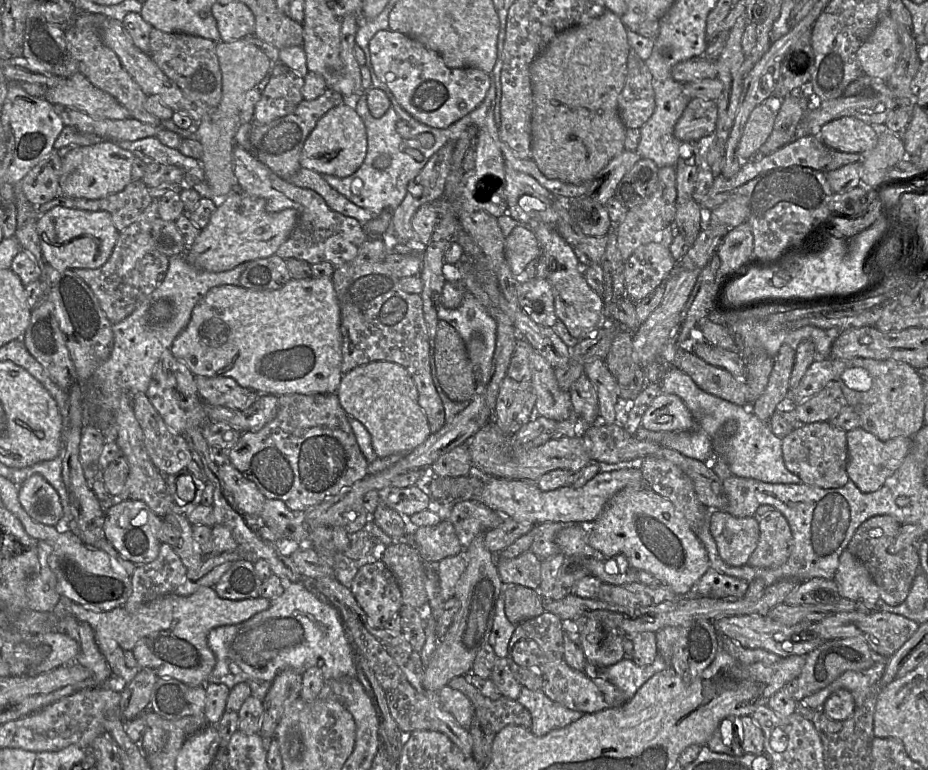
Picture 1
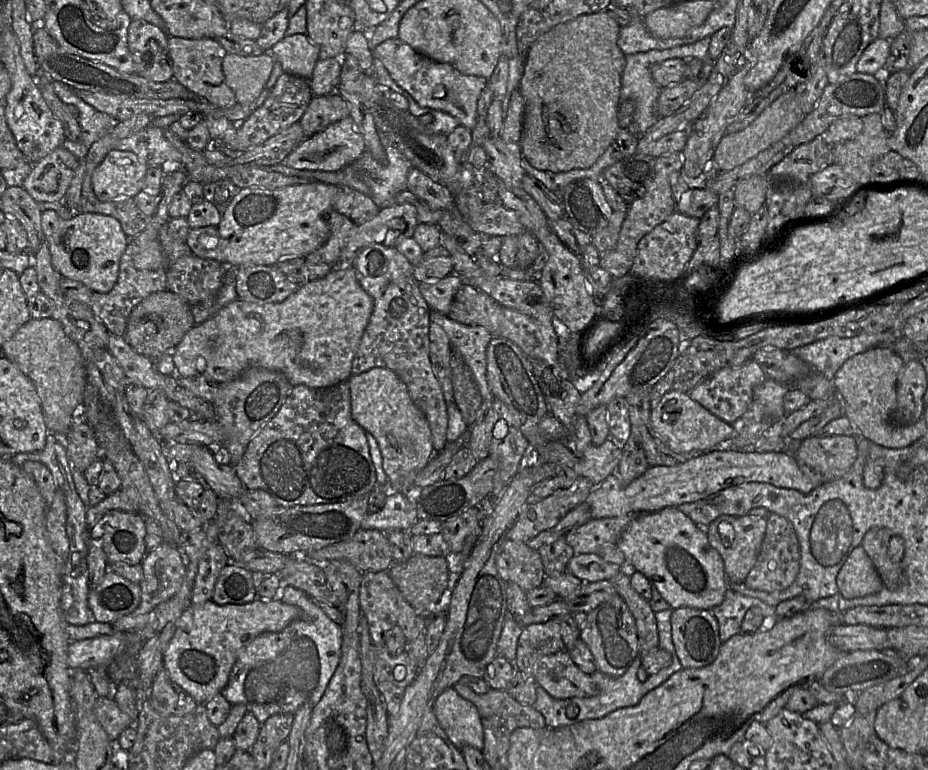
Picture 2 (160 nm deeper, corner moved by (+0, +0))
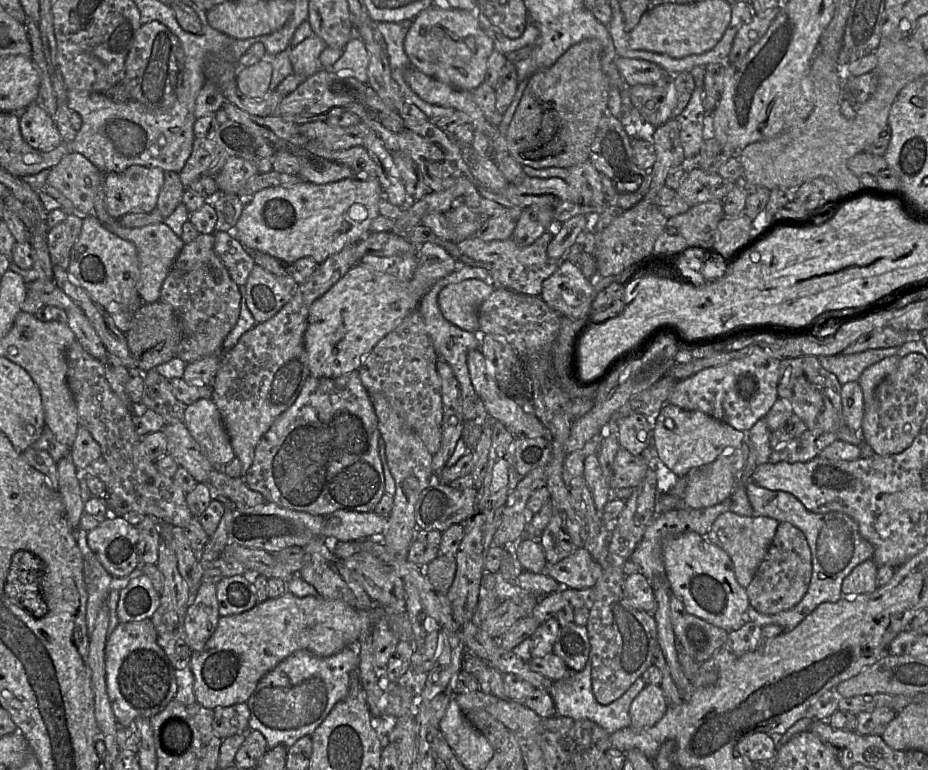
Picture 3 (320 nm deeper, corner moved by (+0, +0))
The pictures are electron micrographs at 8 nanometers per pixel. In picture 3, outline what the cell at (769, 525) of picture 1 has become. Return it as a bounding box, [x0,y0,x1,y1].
[746,522,811,615]

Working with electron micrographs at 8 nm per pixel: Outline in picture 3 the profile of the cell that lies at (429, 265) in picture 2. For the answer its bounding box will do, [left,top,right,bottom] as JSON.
[457,229,564,296]

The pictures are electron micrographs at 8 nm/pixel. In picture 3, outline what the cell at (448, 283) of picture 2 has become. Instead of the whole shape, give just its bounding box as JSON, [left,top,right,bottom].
[438,279,494,334]

